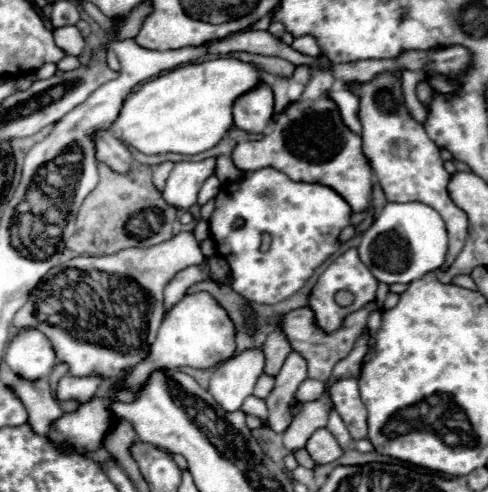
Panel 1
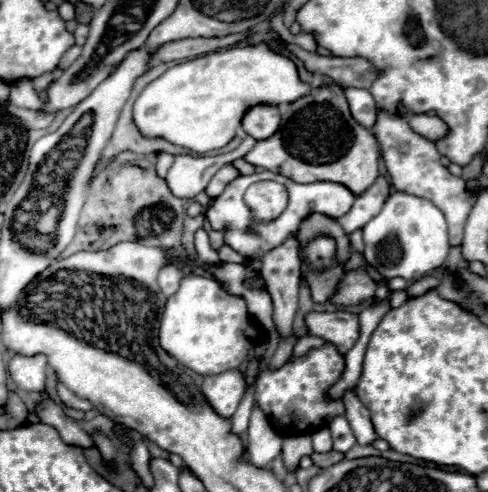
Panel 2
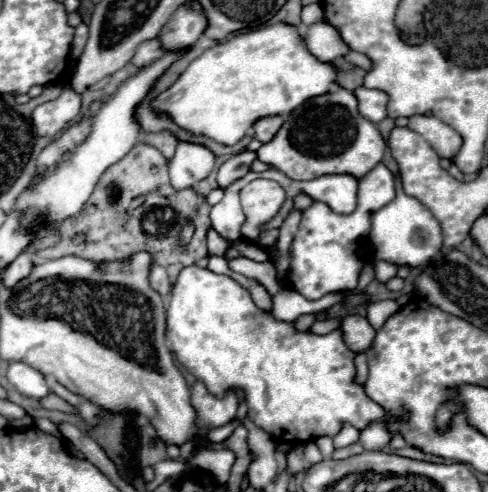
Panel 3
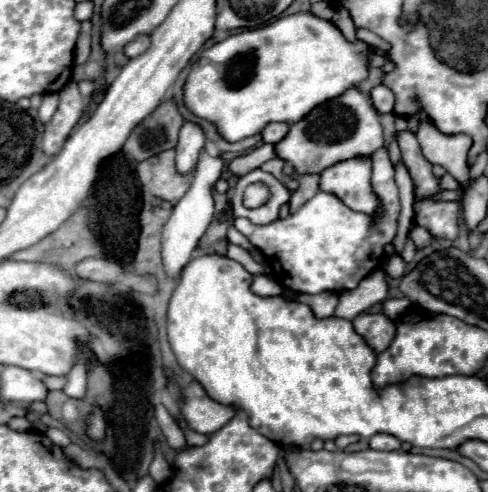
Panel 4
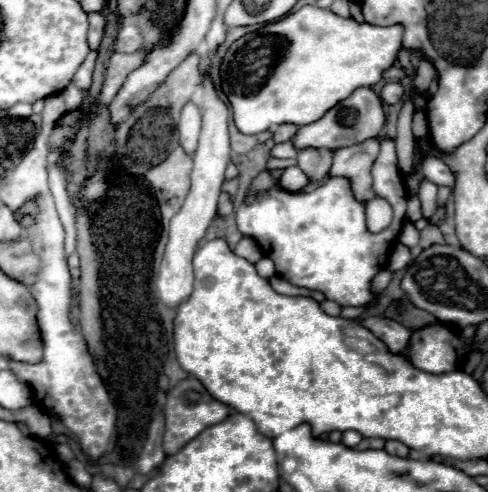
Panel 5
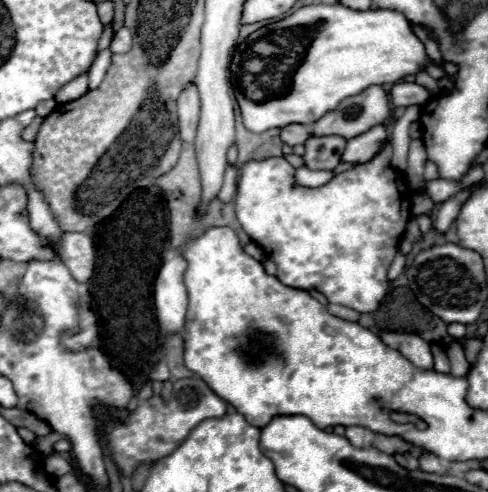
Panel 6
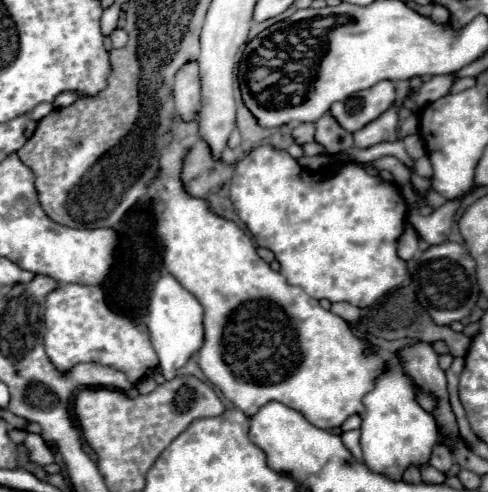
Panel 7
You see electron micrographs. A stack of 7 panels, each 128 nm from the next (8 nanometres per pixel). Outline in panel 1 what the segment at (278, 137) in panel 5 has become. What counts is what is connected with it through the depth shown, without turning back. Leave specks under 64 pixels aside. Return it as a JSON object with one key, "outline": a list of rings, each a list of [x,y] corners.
{"outline":[[[266,82],[242,94],[234,102],[234,126],[250,134],[266,132],[268,126],[272,124],[272,114],[274,114],[274,94]]]}

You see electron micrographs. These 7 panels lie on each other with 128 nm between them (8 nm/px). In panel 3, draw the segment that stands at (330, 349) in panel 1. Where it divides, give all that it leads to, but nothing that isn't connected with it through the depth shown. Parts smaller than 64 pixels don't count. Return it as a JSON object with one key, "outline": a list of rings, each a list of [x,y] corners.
{"outline":[[[350,314],[342,320],[342,330],[344,330],[344,340],[348,348],[354,352],[366,352],[372,346],[372,340],[376,338],[376,330],[372,324],[358,314]]]}

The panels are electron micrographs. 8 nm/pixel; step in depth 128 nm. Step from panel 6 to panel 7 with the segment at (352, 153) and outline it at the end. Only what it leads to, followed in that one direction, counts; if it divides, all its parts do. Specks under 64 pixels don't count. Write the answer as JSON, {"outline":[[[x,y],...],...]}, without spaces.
{"outline":[[[390,106],[384,114],[380,114],[376,120],[366,124],[364,128],[354,132],[354,144],[358,148],[368,148],[378,142],[394,142],[396,140],[396,128],[398,128],[398,106]]]}

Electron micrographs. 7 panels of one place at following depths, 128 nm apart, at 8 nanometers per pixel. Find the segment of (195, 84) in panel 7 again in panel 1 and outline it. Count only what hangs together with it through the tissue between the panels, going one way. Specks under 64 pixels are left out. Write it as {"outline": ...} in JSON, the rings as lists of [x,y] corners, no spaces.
{"outline":[[[206,158],[200,162],[176,162],[162,192],[164,200],[176,208],[190,208],[196,204],[198,190],[202,188],[204,180],[214,174],[214,168],[216,158]]]}

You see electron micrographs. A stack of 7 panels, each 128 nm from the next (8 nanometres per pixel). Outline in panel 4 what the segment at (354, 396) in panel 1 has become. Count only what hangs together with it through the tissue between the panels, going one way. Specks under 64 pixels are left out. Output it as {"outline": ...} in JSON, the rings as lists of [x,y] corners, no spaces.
{"outline":[[[374,434],[370,438],[370,448],[374,448],[374,450],[400,450],[402,442],[390,434]]]}

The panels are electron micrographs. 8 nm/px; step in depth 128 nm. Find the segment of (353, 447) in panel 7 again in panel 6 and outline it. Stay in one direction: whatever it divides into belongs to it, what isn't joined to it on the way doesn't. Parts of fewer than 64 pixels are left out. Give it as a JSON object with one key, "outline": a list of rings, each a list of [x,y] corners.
{"outline":[[[348,426],[346,428],[346,438],[356,448],[368,448],[370,440],[372,440],[372,432],[364,426]]]}

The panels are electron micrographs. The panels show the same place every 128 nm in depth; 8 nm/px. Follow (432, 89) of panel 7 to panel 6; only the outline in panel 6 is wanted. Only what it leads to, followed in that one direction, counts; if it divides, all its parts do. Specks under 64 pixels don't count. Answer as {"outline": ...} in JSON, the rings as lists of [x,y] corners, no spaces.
{"outline":[[[398,82],[390,90],[394,106],[424,106],[434,94],[416,82]]]}

